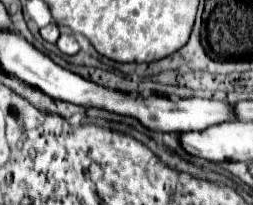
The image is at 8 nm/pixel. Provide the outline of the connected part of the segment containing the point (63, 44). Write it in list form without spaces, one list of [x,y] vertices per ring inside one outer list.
[[[60,35],[58,39],[58,49],[64,53],[64,55],[76,55],[80,51],[78,47],[78,41],[72,37],[72,35]]]

